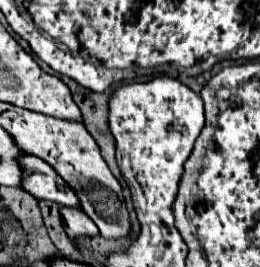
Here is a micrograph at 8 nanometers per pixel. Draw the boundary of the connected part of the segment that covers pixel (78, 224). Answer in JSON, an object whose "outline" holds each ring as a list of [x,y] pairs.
{"outline":[[[59,205],[59,213],[61,213],[63,223],[65,223],[65,233],[71,239],[75,239],[79,235],[97,235],[99,233],[97,225],[81,209]]]}

